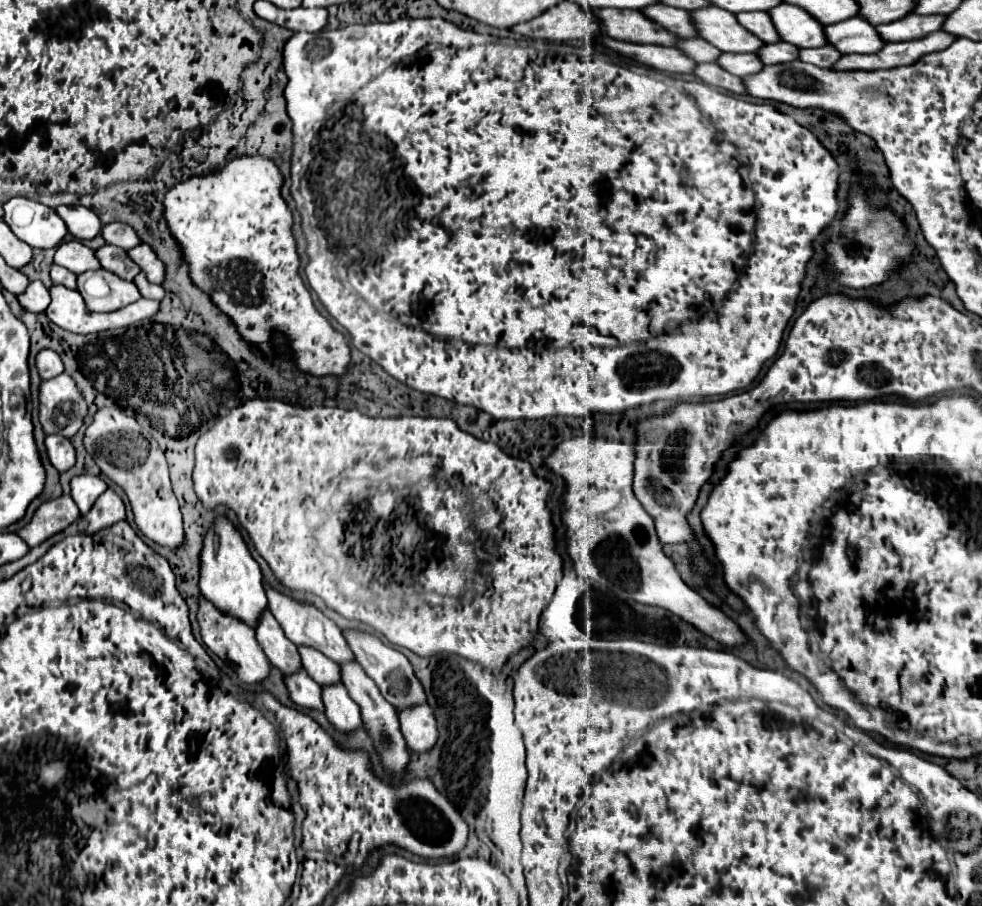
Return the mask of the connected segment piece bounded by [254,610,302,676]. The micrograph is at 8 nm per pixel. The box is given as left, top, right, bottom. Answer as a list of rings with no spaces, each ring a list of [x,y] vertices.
[[[264,610],[264,616],[258,618],[258,626],[254,632],[256,632],[258,644],[266,652],[266,658],[270,658],[270,664],[280,668],[284,676],[302,668],[296,644],[284,636],[284,632],[280,630],[280,624],[270,614],[270,610]]]

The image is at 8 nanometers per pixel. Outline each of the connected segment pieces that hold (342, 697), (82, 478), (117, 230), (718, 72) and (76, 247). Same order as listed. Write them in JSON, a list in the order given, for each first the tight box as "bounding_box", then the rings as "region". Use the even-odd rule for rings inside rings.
[{"bounding_box":[322,684,362,730],"region":[[[330,684],[322,686],[322,702],[324,702],[324,714],[326,718],[338,728],[338,730],[356,730],[362,726],[360,718],[360,706],[350,698],[344,684]]]},{"bounding_box":[70,474,108,514],"region":[[[80,474],[70,480],[70,496],[74,498],[80,514],[86,514],[96,498],[106,490],[108,486],[104,484],[102,478],[90,476],[90,474]]]},{"bounding_box":[102,222,140,250],"region":[[[112,222],[112,224],[102,226],[102,236],[104,236],[106,244],[118,246],[122,250],[130,250],[132,246],[140,244],[138,234],[128,224],[122,224],[122,222]]]},{"bounding_box":[692,64,746,94],"region":[[[696,64],[692,74],[698,76],[708,86],[716,86],[716,88],[722,88],[722,90],[728,90],[734,94],[746,94],[742,80],[734,74],[728,74],[718,64]]]},{"bounding_box":[54,240,100,274],"region":[[[78,240],[60,244],[56,248],[56,254],[54,254],[54,264],[64,266],[72,274],[82,274],[86,270],[98,270],[100,268],[98,260],[94,258],[94,250],[86,248]]]}]

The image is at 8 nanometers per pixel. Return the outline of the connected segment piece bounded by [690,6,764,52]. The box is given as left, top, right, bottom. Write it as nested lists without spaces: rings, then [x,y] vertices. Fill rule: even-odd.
[[[704,6],[690,10],[690,18],[698,36],[722,52],[756,52],[760,46],[764,46],[762,40],[738,26],[734,14],[728,10]]]

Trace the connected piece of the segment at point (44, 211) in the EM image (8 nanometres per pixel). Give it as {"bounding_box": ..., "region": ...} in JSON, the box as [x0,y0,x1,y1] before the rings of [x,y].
{"bounding_box":[4,198,66,248],"region":[[[10,198],[4,204],[4,222],[32,248],[56,248],[66,236],[66,224],[58,214],[28,198]]]}

